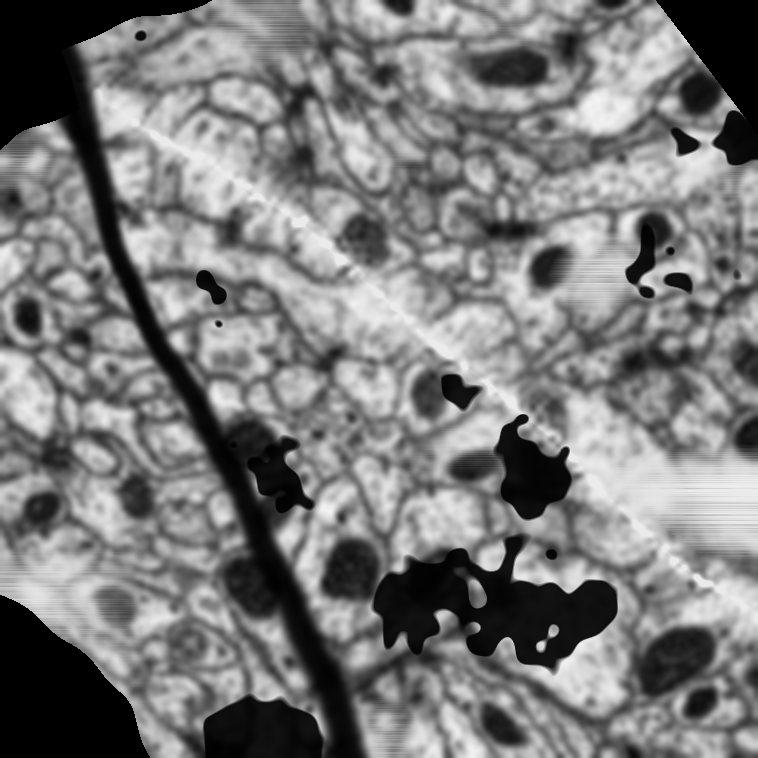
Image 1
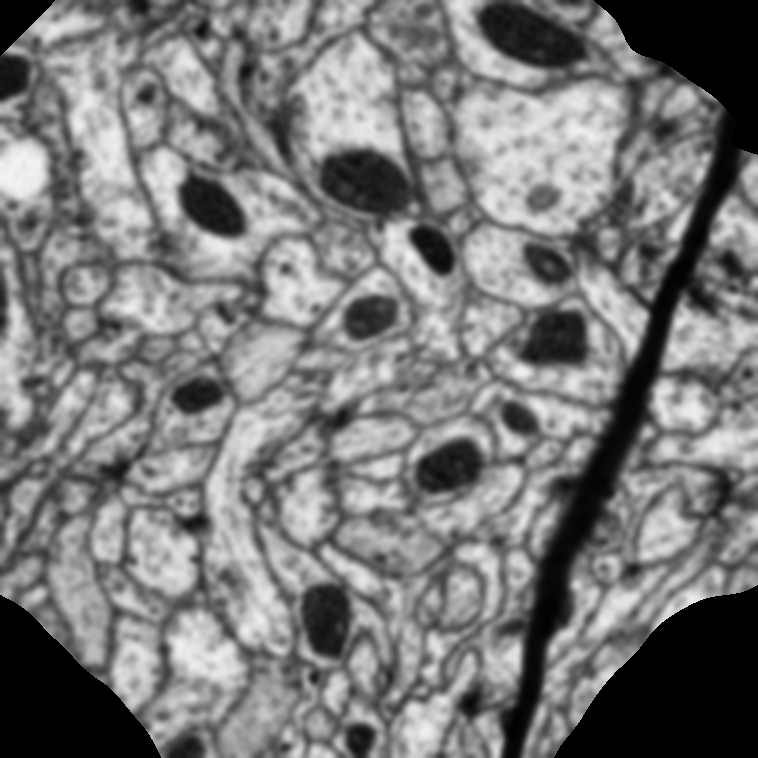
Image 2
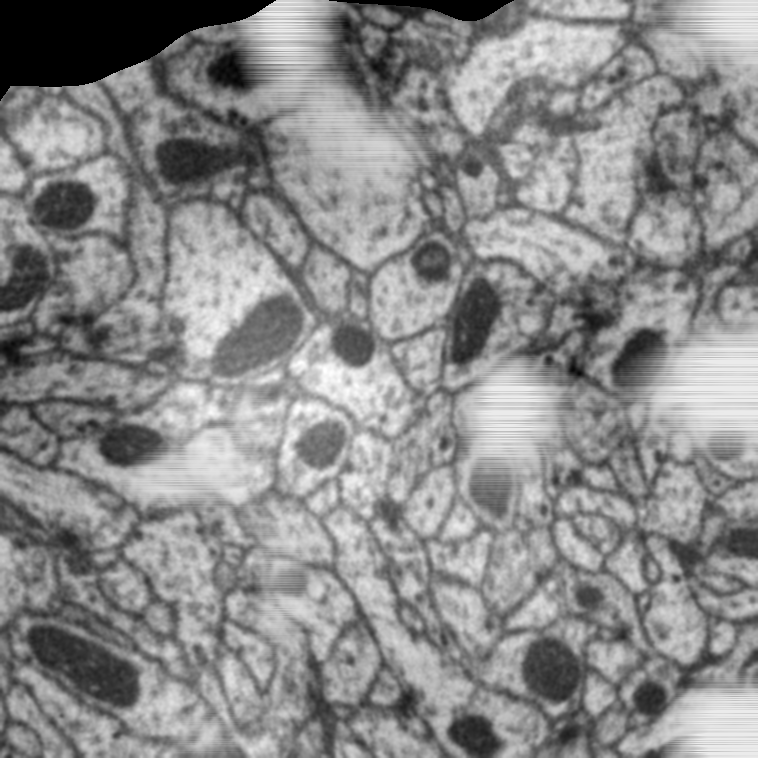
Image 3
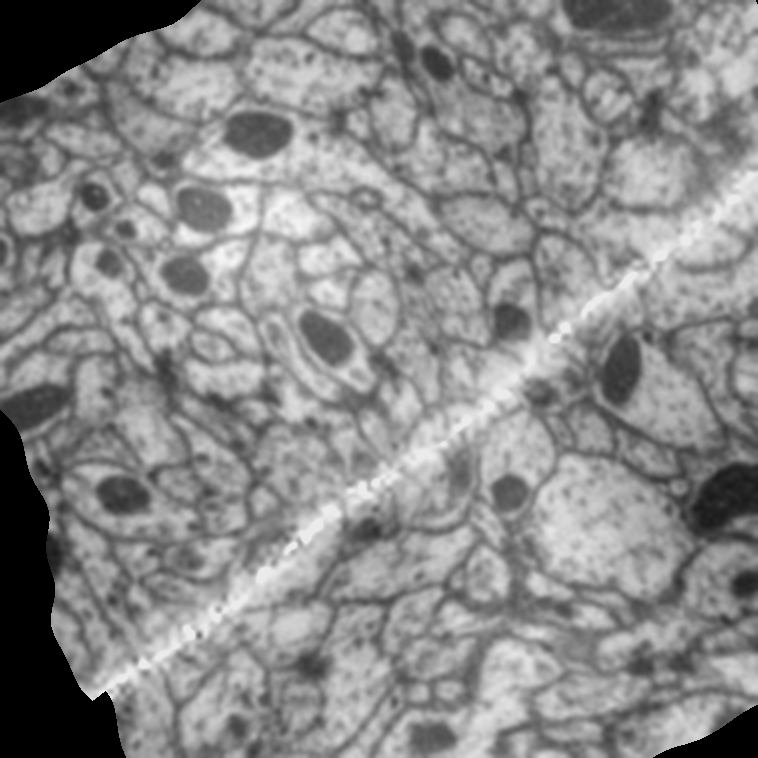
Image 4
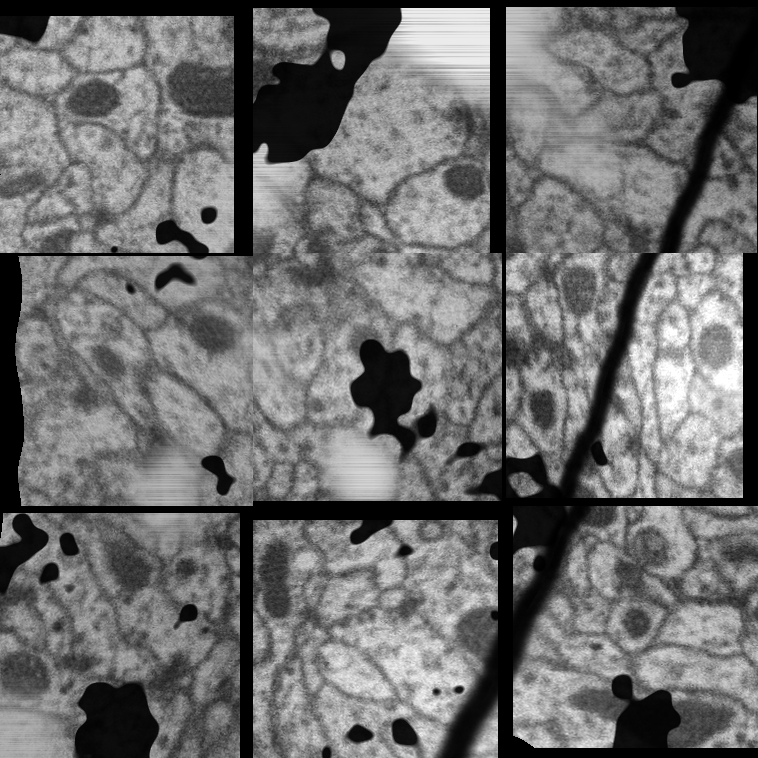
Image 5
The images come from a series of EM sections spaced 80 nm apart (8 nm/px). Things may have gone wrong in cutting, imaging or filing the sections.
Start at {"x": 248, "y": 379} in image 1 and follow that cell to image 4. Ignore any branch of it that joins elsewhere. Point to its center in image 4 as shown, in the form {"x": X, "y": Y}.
{"x": 288, "y": 213}

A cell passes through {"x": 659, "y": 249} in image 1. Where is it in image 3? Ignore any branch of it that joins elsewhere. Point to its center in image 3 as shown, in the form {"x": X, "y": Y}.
{"x": 15, "y": 426}

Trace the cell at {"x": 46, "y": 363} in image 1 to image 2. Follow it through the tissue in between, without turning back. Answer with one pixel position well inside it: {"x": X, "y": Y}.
{"x": 398, "y": 599}

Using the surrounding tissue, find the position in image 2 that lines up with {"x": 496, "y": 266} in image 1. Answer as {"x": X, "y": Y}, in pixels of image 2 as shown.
{"x": 225, "y": 273}

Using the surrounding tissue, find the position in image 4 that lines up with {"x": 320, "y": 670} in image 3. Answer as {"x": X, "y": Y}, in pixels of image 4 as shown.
{"x": 418, "y": 99}

